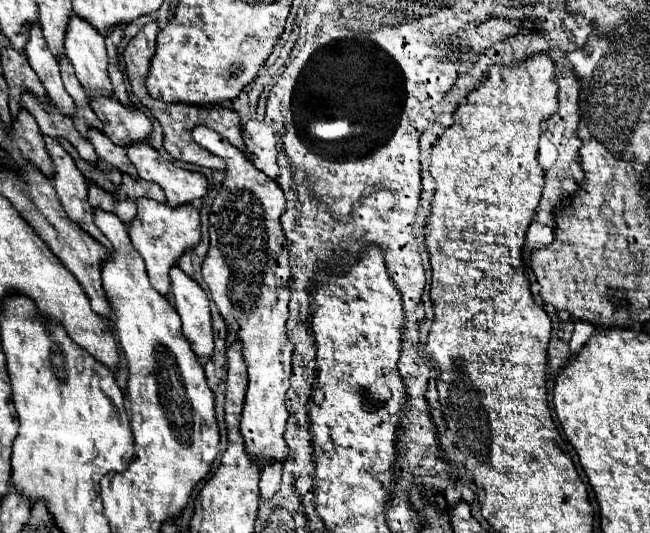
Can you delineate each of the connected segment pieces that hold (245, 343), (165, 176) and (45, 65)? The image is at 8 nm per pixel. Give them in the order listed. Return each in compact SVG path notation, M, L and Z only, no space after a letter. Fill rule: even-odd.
M198 125L192 129L194 141L208 149L210 153L222 157L226 161L224 181L214 197L212 209L210 209L210 249L202 263L202 277L212 293L212 299L228 323L228 329L232 335L236 335L242 341L242 357L248 367L248 391L246 391L246 403L242 411L242 423L240 431L246 441L246 451L262 461L284 461L288 455L288 445L284 441L284 429L286 429L286 405L284 395L290 387L290 357L292 357L292 343L286 337L286 321L288 321L288 301L290 301L290 267L288 267L288 249L286 239L280 227L280 215L284 213L286 199L280 189L280 185L258 171L254 163L236 149L230 141L222 139L216 131Z
M134 141L126 147L126 151L138 171L138 177L158 183L164 189L170 207L192 203L206 195L208 181L204 175L172 165L148 141Z
M32 23L28 27L28 41L26 41L26 57L30 67L38 73L48 99L54 101L54 105L64 113L64 115L72 115L74 111L74 101L72 97L66 93L62 79L60 79L60 71L58 71L58 61L54 59L54 55L48 51L46 39L42 35L42 29L38 23Z

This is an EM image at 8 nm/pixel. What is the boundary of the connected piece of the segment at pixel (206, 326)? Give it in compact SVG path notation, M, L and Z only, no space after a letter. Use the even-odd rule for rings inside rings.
M172 267L172 303L182 319L182 331L198 357L212 357L212 321L204 289L180 267Z

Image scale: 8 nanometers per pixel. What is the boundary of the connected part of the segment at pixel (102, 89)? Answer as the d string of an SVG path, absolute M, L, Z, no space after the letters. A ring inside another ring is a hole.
M78 15L68 21L68 31L64 37L64 53L76 69L76 77L90 95L112 95L112 85L108 83L108 57L104 47L104 37Z

